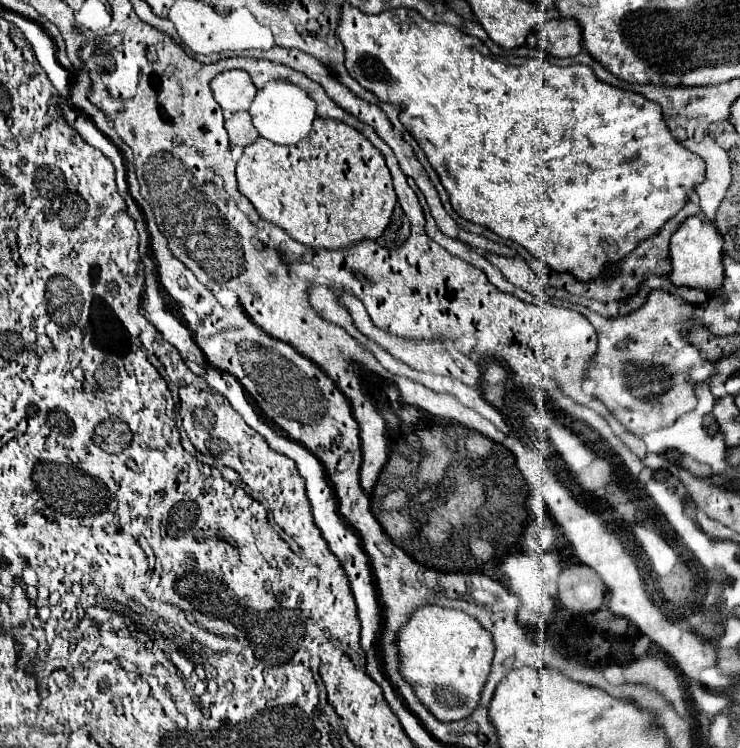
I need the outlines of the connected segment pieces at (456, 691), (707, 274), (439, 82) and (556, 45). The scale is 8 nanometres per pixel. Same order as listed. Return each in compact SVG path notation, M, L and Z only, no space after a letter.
M421 606L399 632L401 672L411 682L417 698L443 722L469 718L487 684L495 644L473 616L441 606Z
M689 216L685 222L677 228L677 234L671 236L669 246L669 258L671 258L671 282L675 286L691 286L691 288L703 288L707 292L713 292L723 282L723 236L719 228L713 222L707 222L703 216Z
M345 2L339 12L337 36L345 46L345 68L349 70L351 78L357 80L363 88L371 90L377 98L381 98L381 102L391 102L401 108L399 112L401 124L413 134L413 138L425 152L429 164L439 174L441 184L449 192L455 212L465 220L487 226L489 230L493 230L503 238L515 240L531 254L535 254L541 262L545 262L551 270L569 272L583 282L597 278L605 268L605 264L619 262L641 240L655 234L671 216L675 216L687 200L687 190L703 182L705 178L705 162L697 154L683 148L671 136L661 116L661 106L657 102L651 102L641 94L633 94L597 80L597 76L589 66L571 64L561 68L539 58L495 56L481 40L463 34L459 28L451 24L429 22L417 10L409 10L409 8L391 8L381 14L363 14L359 8Z
M553 18L535 28L541 46L553 56L577 56L581 52L581 28L575 18Z

